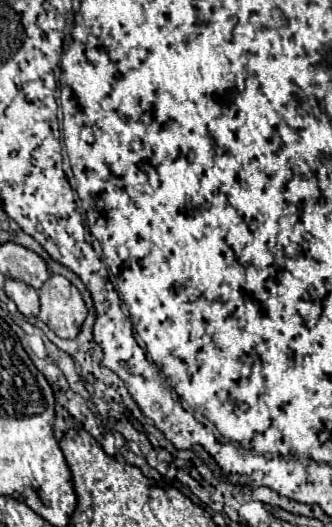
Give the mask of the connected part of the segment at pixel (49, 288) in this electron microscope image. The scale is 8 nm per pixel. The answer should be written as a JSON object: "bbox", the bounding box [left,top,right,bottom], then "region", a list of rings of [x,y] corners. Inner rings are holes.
{"bbox":[40,276,88,338],"region":[[[50,276],[40,294],[40,320],[60,338],[76,338],[88,316],[82,292],[64,276]]]}

